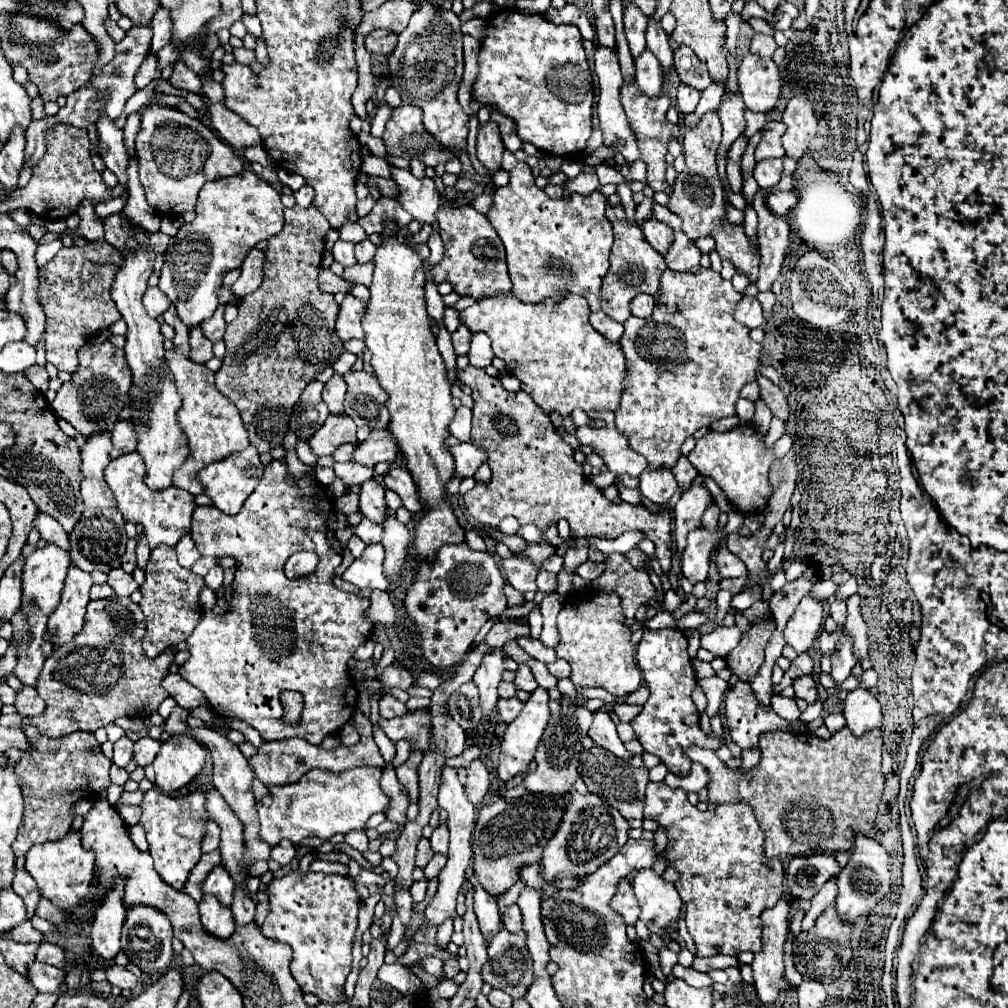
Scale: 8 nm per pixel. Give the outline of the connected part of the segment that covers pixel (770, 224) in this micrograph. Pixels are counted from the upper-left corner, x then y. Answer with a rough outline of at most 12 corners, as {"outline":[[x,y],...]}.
{"outline":[[758,211],[760,275],[756,287],[768,291],[778,279],[790,227],[784,219]]}

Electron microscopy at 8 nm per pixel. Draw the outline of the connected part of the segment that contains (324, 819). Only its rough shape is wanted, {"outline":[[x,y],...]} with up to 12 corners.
{"outline":[[380,767],[312,769],[256,803],[262,841],[326,841],[386,811]]}

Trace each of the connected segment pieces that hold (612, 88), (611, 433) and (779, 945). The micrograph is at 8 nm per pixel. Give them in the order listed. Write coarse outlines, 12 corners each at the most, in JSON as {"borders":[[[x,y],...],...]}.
{"borders":[[[596,47],[598,119],[604,145],[626,141],[620,173],[640,153],[620,103],[622,73],[612,49]],[[612,425],[578,427],[580,445],[592,447],[616,475],[638,477],[646,459]],[[790,905],[760,915],[752,971],[758,999],[774,1003],[784,977]]]}

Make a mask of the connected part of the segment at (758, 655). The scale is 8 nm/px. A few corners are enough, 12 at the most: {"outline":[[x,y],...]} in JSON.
{"outline":[[756,623],[726,657],[732,675],[754,679],[774,623]]}

